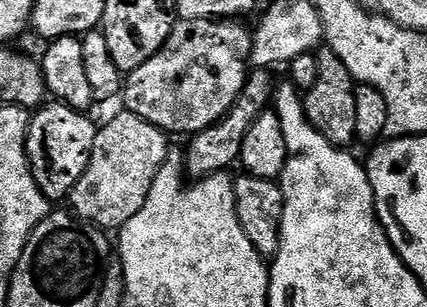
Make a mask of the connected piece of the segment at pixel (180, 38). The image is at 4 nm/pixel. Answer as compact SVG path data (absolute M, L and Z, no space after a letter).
M180 19L173 22L170 37L162 49L158 49L146 65L138 65L138 69L127 72L122 88L123 106L130 113L142 117L142 121L150 121L150 125L173 136L191 137L218 123L242 93L250 74L253 32L247 31L240 23L243 22L218 19Z

